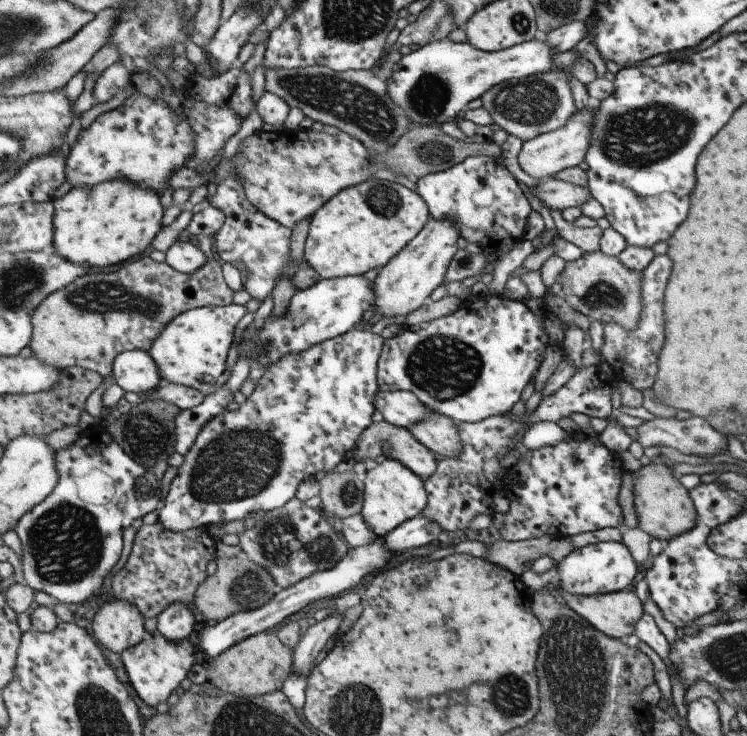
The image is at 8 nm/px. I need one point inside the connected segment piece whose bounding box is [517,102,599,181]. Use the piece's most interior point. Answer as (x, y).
(545, 156)

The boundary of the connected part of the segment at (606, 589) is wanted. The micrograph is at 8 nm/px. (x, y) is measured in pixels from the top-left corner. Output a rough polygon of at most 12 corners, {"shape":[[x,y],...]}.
{"shape":[[621,542],[573,551],[555,582],[572,595],[635,584],[637,562]]}

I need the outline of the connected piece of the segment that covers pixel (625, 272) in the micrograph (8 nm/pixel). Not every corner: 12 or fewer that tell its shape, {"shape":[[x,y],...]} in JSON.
{"shape":[[599,250],[566,263],[562,296],[636,331],[644,271]]}

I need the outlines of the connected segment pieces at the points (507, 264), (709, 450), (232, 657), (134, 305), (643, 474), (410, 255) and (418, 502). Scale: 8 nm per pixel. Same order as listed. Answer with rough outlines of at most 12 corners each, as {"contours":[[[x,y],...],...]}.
{"contours":[[[536,241],[517,242],[497,259],[492,289],[502,293],[509,276],[535,252]],[[655,417],[637,428],[643,446],[727,454],[726,436],[702,418]],[[277,631],[208,662],[207,680],[242,697],[281,691],[295,648]],[[142,257],[80,276],[33,311],[29,348],[111,376],[177,316],[224,307],[221,260]],[[659,454],[634,473],[639,528],[664,543],[698,523]],[[431,218],[376,276],[375,312],[409,316],[445,284],[460,230]],[[400,460],[365,475],[362,515],[385,538],[423,514],[428,489]]]}

